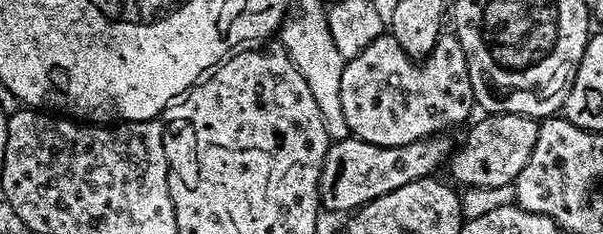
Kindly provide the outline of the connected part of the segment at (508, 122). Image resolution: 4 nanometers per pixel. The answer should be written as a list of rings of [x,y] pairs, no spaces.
[[[492,113],[483,118],[483,121],[475,120],[469,126],[471,129],[466,142],[459,151],[457,148],[448,162],[448,170],[454,176],[453,184],[458,187],[467,185],[470,189],[502,189],[505,185],[506,188],[513,186],[520,171],[524,171],[524,165],[532,159],[539,122],[533,117],[515,113]]]

